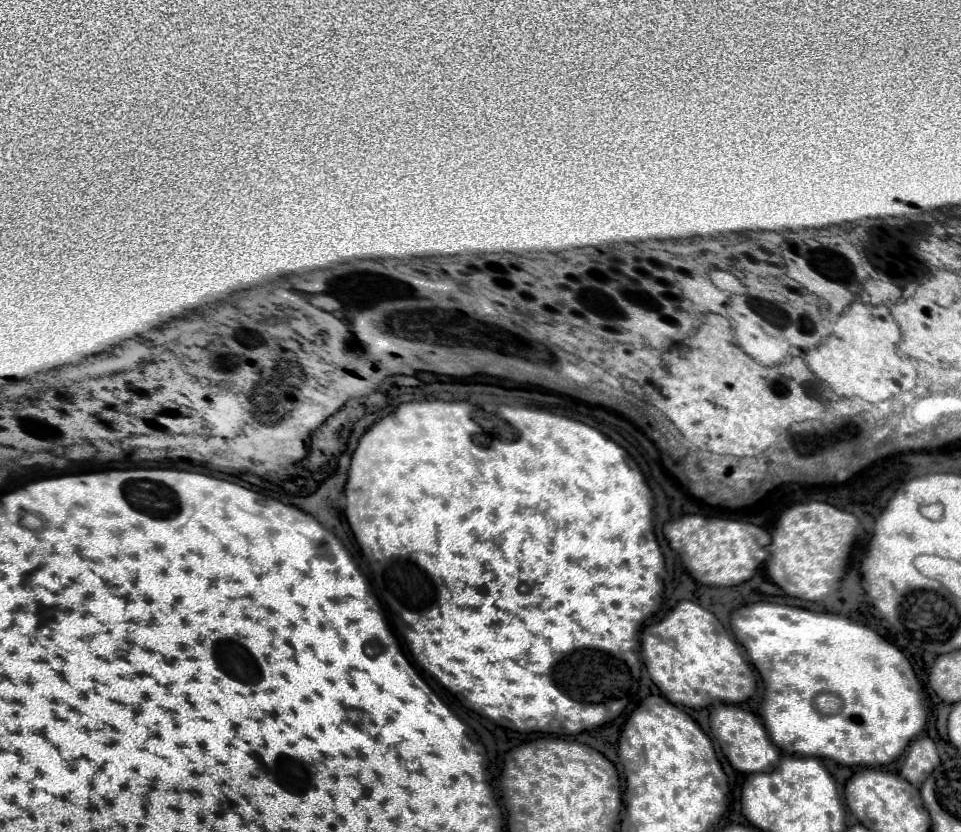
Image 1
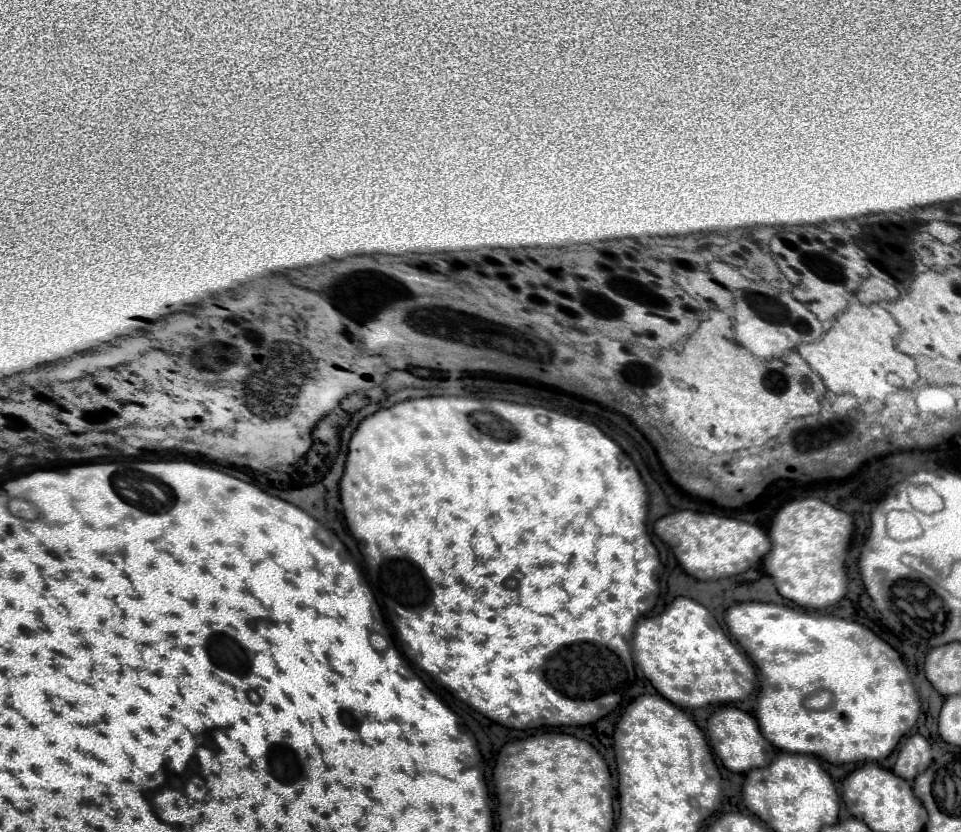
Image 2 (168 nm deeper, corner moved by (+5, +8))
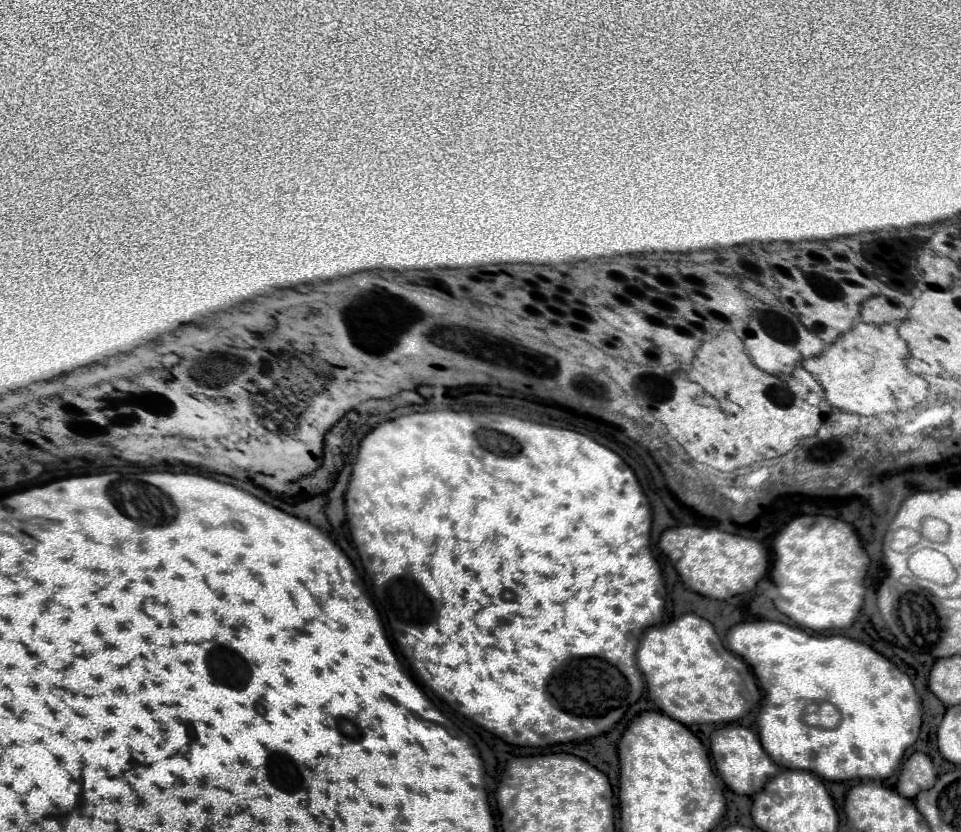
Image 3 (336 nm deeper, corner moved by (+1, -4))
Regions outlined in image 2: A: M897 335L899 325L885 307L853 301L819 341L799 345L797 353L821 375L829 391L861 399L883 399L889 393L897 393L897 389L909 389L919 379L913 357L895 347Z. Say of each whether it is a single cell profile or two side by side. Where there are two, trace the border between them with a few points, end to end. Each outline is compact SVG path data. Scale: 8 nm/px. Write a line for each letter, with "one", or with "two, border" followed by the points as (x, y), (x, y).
A: one

